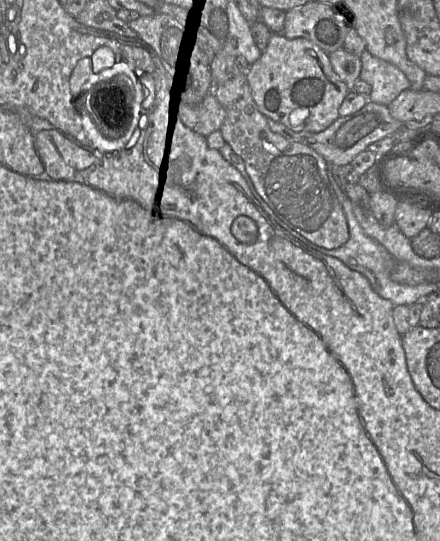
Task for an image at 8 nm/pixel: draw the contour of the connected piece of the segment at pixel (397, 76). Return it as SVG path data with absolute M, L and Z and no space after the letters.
M367 50L359 58L362 64L359 79L371 86L370 101L387 106L402 91L410 89L405 74L393 64L373 56Z

